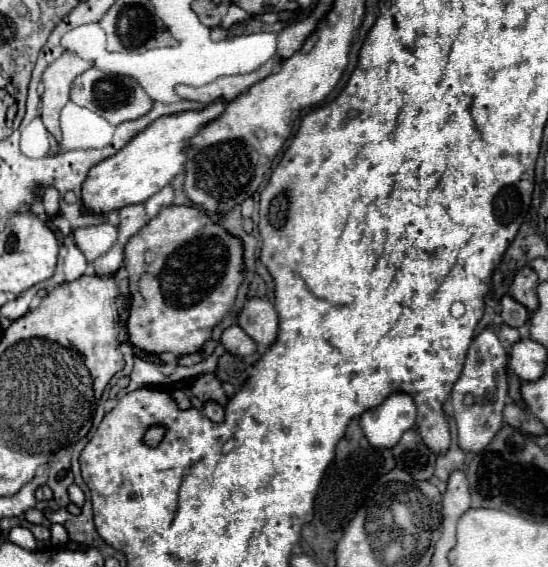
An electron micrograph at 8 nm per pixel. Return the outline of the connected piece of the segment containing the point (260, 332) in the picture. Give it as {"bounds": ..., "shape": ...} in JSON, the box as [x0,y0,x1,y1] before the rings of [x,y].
{"bounds":[237,299,277,347],"shape":[[[247,299],[237,325],[259,345],[269,347],[277,337],[277,311],[267,299]]]}

